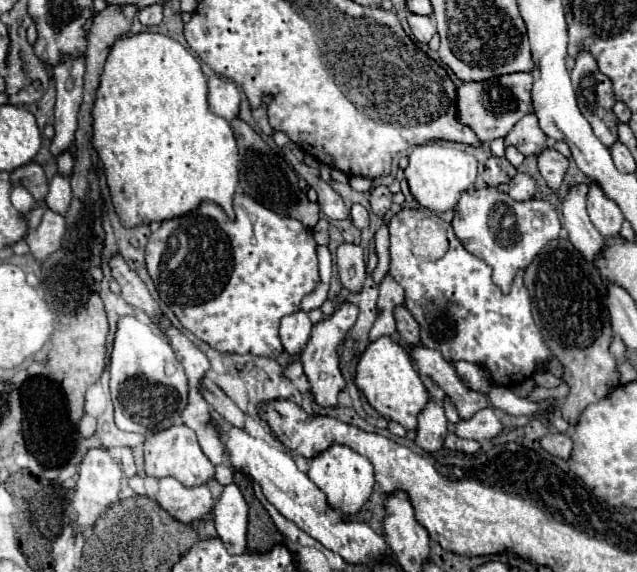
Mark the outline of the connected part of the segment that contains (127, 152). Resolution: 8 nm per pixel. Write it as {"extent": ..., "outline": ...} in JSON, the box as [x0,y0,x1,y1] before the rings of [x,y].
{"extent":[92,31,238,223],"outline":[[[142,31],[120,37],[110,49],[94,103],[92,143],[104,163],[112,203],[122,223],[150,223],[178,217],[206,199],[218,203],[234,219],[232,197],[238,185],[238,147],[230,123],[210,111],[206,95],[208,81],[200,63],[172,37]]]}

